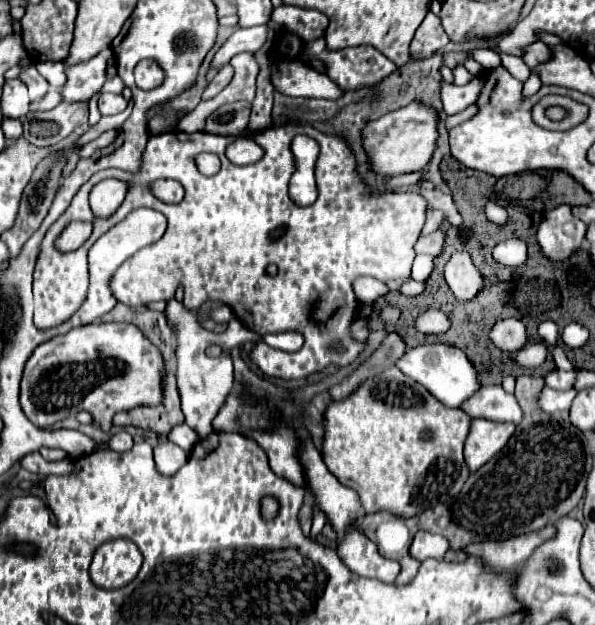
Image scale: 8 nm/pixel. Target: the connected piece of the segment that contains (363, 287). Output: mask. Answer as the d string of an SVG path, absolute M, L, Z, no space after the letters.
M359 277L359 279L353 283L353 289L355 289L357 299L359 299L363 305L373 305L379 297L391 293L391 289L389 289L385 283L377 281L377 279L373 279L373 277Z

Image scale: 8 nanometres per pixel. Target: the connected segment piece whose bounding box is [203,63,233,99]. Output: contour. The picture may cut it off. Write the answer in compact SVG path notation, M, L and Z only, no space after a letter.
M227 63L227 65L223 65L223 69L213 77L213 81L207 85L207 89L203 91L203 99L213 99L213 97L231 81L231 77L233 77L233 69L231 69L231 65Z

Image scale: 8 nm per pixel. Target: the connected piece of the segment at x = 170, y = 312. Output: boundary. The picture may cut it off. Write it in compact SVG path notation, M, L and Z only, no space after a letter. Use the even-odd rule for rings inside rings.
M175 297L167 301L165 315L169 321L169 327L173 329L175 337L175 349L177 349L177 359L179 359L179 369L177 369L177 387L181 395L181 407L185 415L185 423L193 427L199 433L199 439L205 439L209 433L213 433L213 419L217 417L219 409L223 407L223 401L233 389L233 363L227 355L231 347L237 347L241 341L255 341L255 335L239 325L237 319L233 319L227 327L225 333L215 335L213 331L207 331L199 325L195 311L189 311L181 301ZM213 343L221 343L225 353L219 359L211 359L205 355L205 349Z

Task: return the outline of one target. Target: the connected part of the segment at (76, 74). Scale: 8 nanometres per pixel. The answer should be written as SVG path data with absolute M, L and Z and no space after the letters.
M105 49L97 57L87 63L79 63L67 67L67 83L61 89L63 99L69 103L89 103L95 95L101 93L103 83L107 81L107 59L111 57L111 49Z

